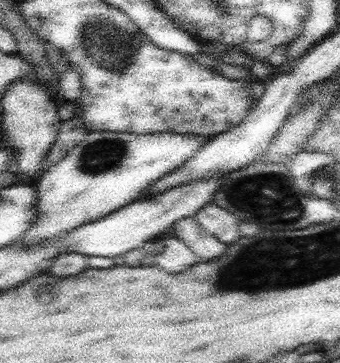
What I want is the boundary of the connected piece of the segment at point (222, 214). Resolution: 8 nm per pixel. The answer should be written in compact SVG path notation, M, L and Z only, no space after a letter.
M212 200L205 204L195 213L195 219L210 234L219 238L227 245L239 239L239 218L232 212L224 210L216 201Z

